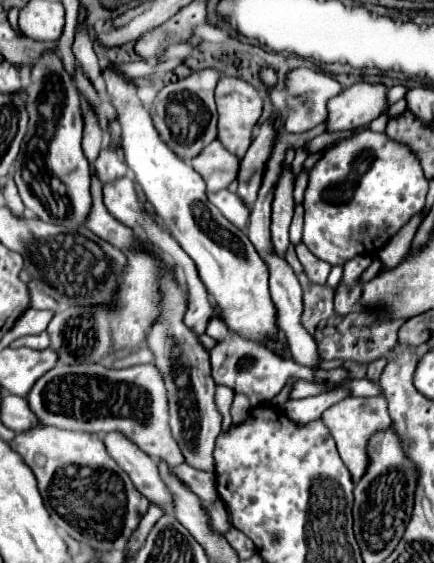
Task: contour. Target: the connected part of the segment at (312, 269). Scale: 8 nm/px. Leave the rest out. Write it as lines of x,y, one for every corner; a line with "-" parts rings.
304,243
296,245
296,255
298,255
298,259
300,259
300,263
302,263
302,267
304,267
308,279
310,279
312,283
316,283
316,285
326,285
326,279
328,279
328,273
330,273
332,267
330,267
328,263
324,263
324,261
316,259
316,257
306,249

